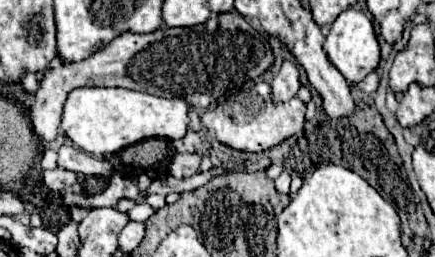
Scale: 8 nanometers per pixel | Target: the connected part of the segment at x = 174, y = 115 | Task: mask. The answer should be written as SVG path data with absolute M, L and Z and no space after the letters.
M81 87L73 89L65 101L61 129L75 147L91 155L111 155L133 143L151 137L175 141L185 137L189 127L189 107L183 99L155 97L149 93L109 87Z

